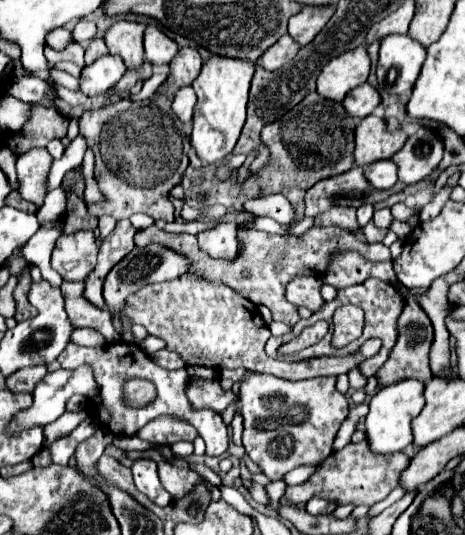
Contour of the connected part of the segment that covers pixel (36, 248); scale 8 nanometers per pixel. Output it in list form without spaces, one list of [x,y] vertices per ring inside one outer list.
[[[64,214],[62,218],[48,222],[44,226],[40,226],[40,230],[28,240],[28,244],[24,244],[22,248],[22,256],[28,264],[34,264],[43,272],[43,279],[48,280],[52,286],[60,287],[62,277],[51,267],[50,254],[52,248],[58,240],[58,236],[64,230],[64,218],[68,214]]]

